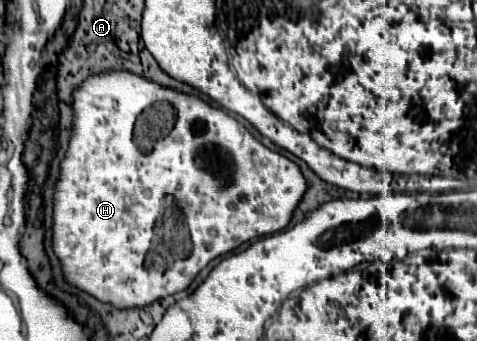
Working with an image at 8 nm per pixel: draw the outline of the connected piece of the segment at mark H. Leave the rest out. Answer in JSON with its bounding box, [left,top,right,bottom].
[53,70,307,310]

